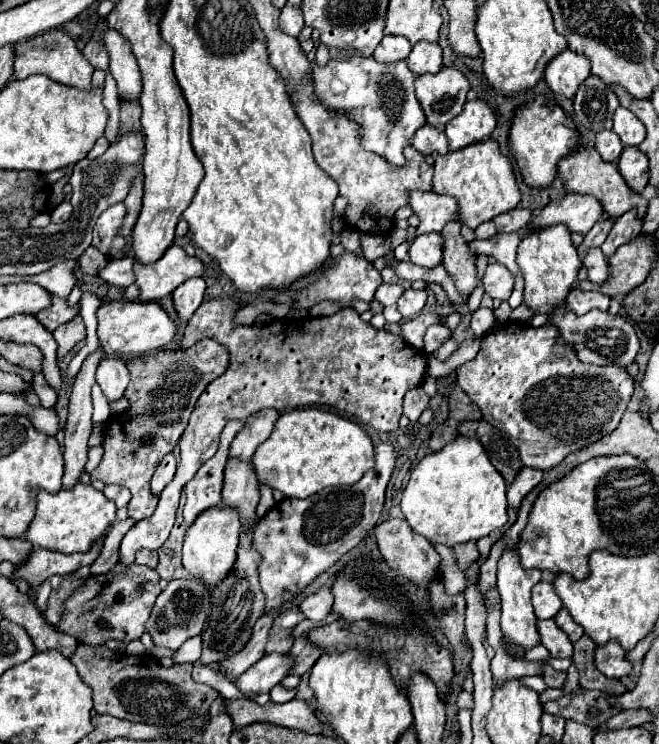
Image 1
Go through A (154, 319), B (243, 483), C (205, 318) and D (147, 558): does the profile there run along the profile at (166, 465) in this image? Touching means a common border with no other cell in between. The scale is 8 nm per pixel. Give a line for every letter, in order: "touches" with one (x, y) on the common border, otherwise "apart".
A: apart
B: apart
C: touches (171, 479)
D: apart

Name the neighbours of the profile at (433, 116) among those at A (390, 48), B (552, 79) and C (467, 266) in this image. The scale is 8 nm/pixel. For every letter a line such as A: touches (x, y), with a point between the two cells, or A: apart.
A: apart
B: apart
C: apart

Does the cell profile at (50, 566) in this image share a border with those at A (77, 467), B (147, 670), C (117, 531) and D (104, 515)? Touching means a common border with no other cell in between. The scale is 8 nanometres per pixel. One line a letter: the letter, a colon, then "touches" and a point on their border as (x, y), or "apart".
A: apart
B: apart
C: touches (100, 550)
D: touches (69, 553)

